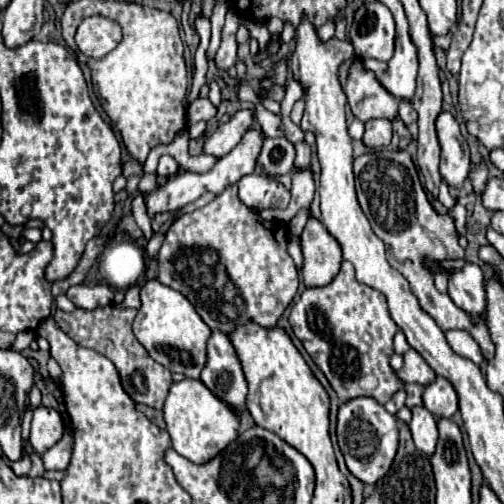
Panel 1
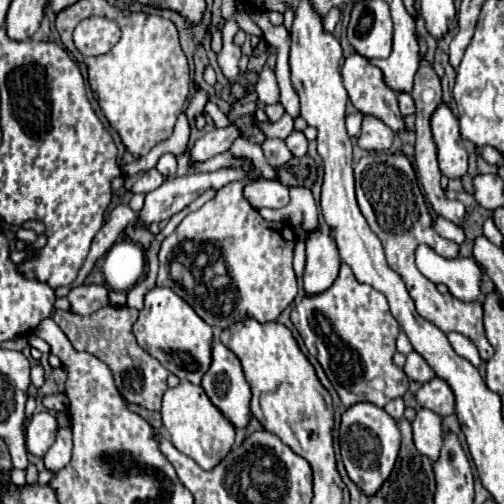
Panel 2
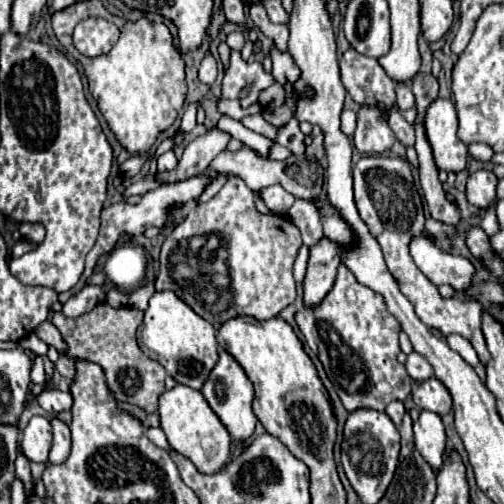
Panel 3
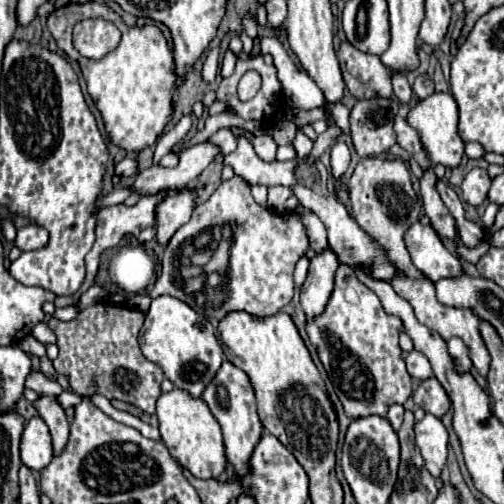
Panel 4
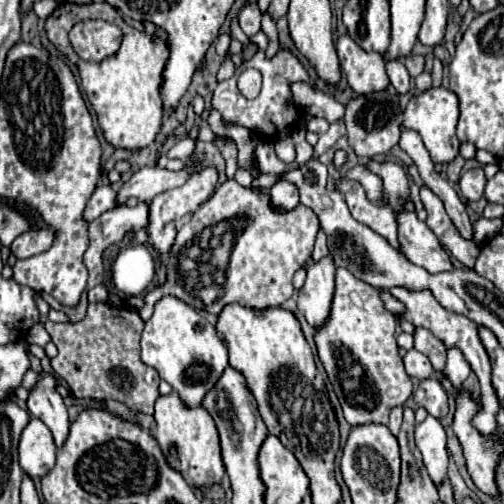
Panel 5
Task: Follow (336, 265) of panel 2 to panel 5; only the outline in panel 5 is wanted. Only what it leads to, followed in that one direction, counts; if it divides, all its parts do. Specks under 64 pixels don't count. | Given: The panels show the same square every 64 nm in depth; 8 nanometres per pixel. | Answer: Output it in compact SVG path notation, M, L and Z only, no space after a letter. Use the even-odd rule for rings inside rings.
M330 256L308 266L308 276L298 296L298 308L314 328L328 318L328 308L334 296L334 272L336 264Z

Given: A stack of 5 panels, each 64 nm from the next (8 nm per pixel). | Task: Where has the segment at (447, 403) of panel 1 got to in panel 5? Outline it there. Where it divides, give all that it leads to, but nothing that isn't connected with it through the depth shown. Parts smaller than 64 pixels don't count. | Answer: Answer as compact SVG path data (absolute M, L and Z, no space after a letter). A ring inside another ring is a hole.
M426 378L414 392L414 402L428 410L430 416L442 418L448 414L448 394L438 378Z

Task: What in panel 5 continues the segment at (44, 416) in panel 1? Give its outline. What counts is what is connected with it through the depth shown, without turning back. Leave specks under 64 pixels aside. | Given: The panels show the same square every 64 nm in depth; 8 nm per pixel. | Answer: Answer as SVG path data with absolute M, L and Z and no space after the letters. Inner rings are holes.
M32 418L20 438L20 466L30 478L42 478L56 462L56 446L48 426Z

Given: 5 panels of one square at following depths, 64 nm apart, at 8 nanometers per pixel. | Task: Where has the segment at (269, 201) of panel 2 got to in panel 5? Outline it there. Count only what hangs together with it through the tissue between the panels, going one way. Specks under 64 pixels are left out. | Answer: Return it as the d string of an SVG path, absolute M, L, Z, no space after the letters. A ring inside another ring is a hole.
M278 180L278 182L268 190L268 194L270 194L272 206L274 206L276 210L282 210L282 212L292 210L292 208L296 208L296 206L300 204L296 186L294 186L294 184L288 184L288 182L284 182L284 180Z

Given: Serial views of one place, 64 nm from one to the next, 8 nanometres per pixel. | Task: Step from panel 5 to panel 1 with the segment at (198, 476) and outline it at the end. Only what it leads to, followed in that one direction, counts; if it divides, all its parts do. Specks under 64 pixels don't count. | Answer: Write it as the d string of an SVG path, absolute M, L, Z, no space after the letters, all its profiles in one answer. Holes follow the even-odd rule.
M184 378L170 388L164 402L164 422L174 450L192 462L204 462L216 456L216 452L222 452L236 438L240 414L228 402L214 396L202 380Z

